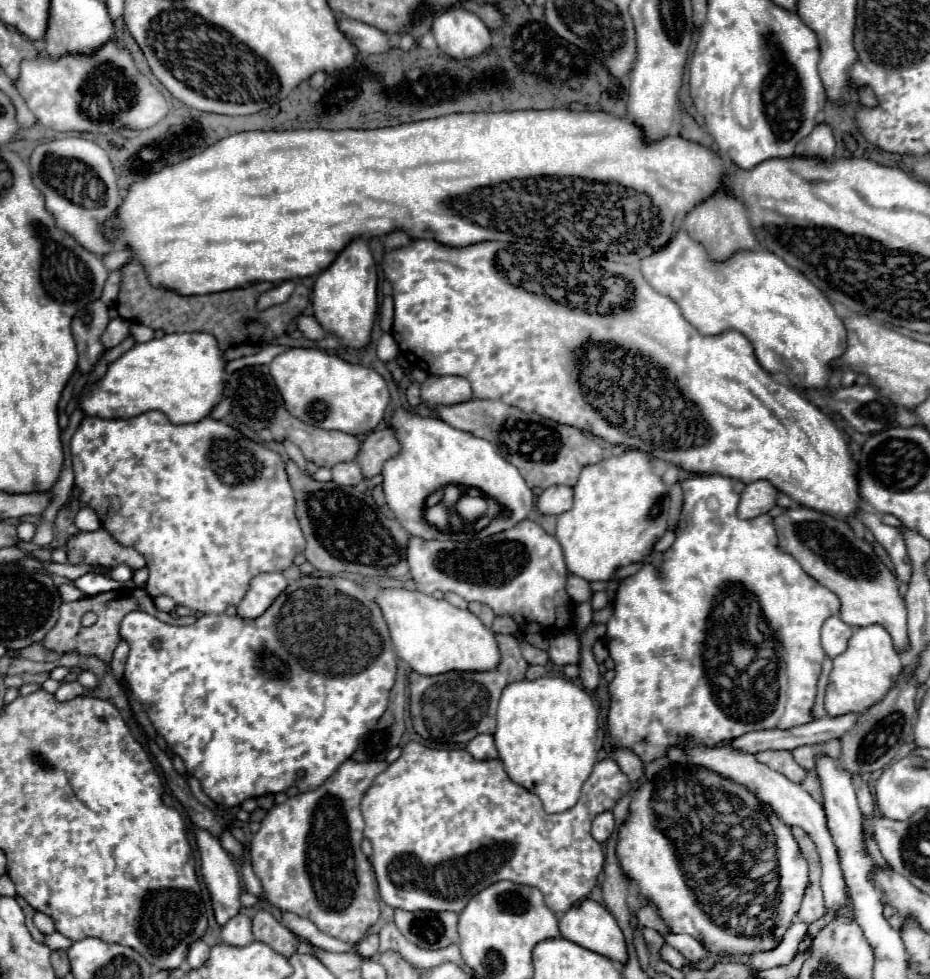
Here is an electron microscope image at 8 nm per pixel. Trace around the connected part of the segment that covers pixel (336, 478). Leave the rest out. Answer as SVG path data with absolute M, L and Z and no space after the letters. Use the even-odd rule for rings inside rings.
M350 461L350 463L340 463L340 465L334 465L332 467L332 481L338 483L338 485L358 485L362 481L362 471L358 467L356 461Z

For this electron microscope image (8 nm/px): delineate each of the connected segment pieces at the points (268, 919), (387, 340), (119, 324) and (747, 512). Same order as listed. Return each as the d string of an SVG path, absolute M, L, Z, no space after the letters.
M258 909L252 919L252 933L256 941L262 941L282 953L284 957L294 955L296 949L296 935L288 931L268 909Z
M385 333L377 343L377 355L383 362L389 362L400 355L398 344L391 333Z
M122 317L112 319L110 325L108 325L108 329L104 331L104 337L102 337L106 349L112 349L112 347L116 347L118 343L122 343L122 341L130 335L130 325L132 325L132 323L128 323L128 321L122 319Z
M768 481L748 483L740 495L738 517L754 519L758 515L768 513L776 505L776 495L778 495L778 491Z

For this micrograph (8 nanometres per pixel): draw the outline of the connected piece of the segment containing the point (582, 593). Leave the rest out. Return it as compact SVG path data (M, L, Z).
M568 575L568 583L566 583L566 589L568 589L568 595L572 597L572 601L576 605L592 599L592 589L590 589L590 583L580 579L580 577L572 577Z

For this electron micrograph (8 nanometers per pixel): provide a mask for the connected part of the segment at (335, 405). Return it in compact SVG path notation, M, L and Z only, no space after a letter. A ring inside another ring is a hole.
M290 349L274 357L268 367L288 413L314 427L362 435L378 427L390 403L390 391L382 375L368 367L346 363L322 349Z

